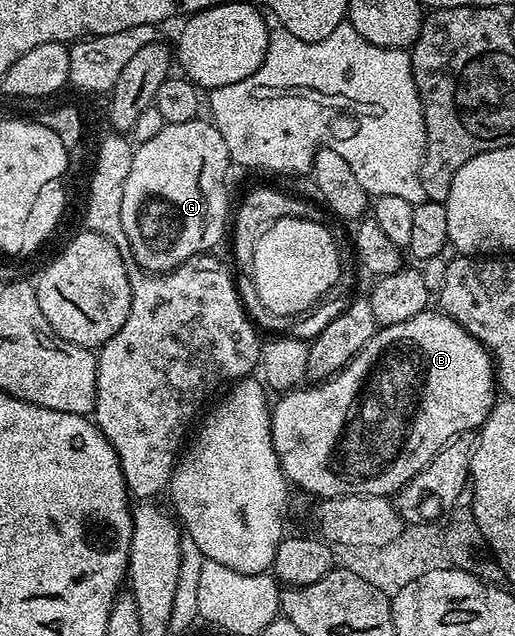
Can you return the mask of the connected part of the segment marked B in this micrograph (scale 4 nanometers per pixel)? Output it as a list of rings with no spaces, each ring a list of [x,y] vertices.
[[[428,310],[409,318],[409,322],[397,322],[397,326],[380,327],[365,346],[350,360],[345,367],[335,375],[327,377],[322,382],[315,382],[308,386],[300,386],[284,392],[274,401],[271,408],[271,441],[279,455],[283,473],[288,481],[307,492],[316,492],[316,497],[330,498],[332,496],[386,496],[399,491],[403,485],[409,483],[426,464],[441,451],[449,441],[456,436],[465,436],[474,433],[483,427],[488,414],[497,403],[497,381],[495,366],[487,347],[473,334],[469,334],[452,316],[447,316],[442,310]]]

